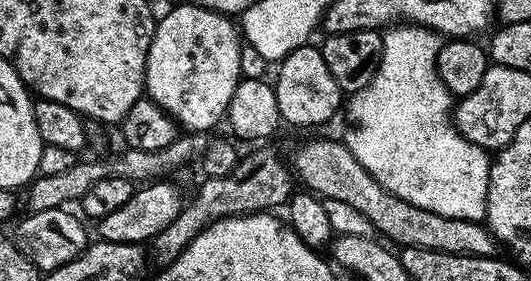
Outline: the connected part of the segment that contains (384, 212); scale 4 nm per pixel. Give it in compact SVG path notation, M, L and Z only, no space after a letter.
M316 137L313 141L302 142L293 151L292 161L290 157L290 168L295 180L304 184L301 186L307 187L321 199L337 201L338 204L353 209L358 216L365 217L381 233L381 238L389 237L384 239L393 246L430 249L439 253L471 257L491 257L497 252L495 249L498 249L498 242L487 224L438 215L434 211L414 207L414 203L406 203L406 199L380 186L372 178L370 171L366 171L366 167L362 167L362 163L354 159L352 152L344 146L343 140L331 141L328 137Z

